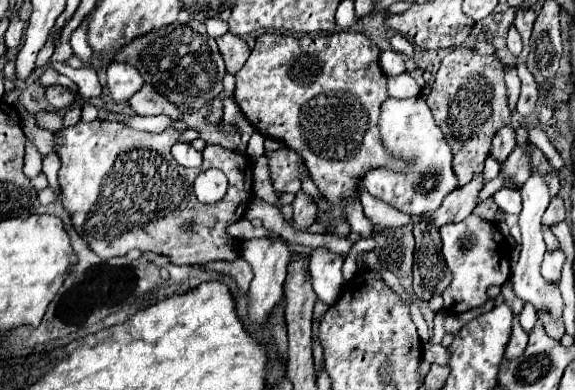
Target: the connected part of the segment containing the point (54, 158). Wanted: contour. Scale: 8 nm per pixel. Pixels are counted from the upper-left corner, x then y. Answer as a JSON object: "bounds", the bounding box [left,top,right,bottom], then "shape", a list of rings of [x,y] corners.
{"bounds":[42,153,61,190],"shape":[[[52,153],[47,157],[43,157],[42,160],[42,172],[45,173],[49,187],[60,190],[60,185],[58,183],[58,171],[60,169],[61,162],[57,153]]]}

